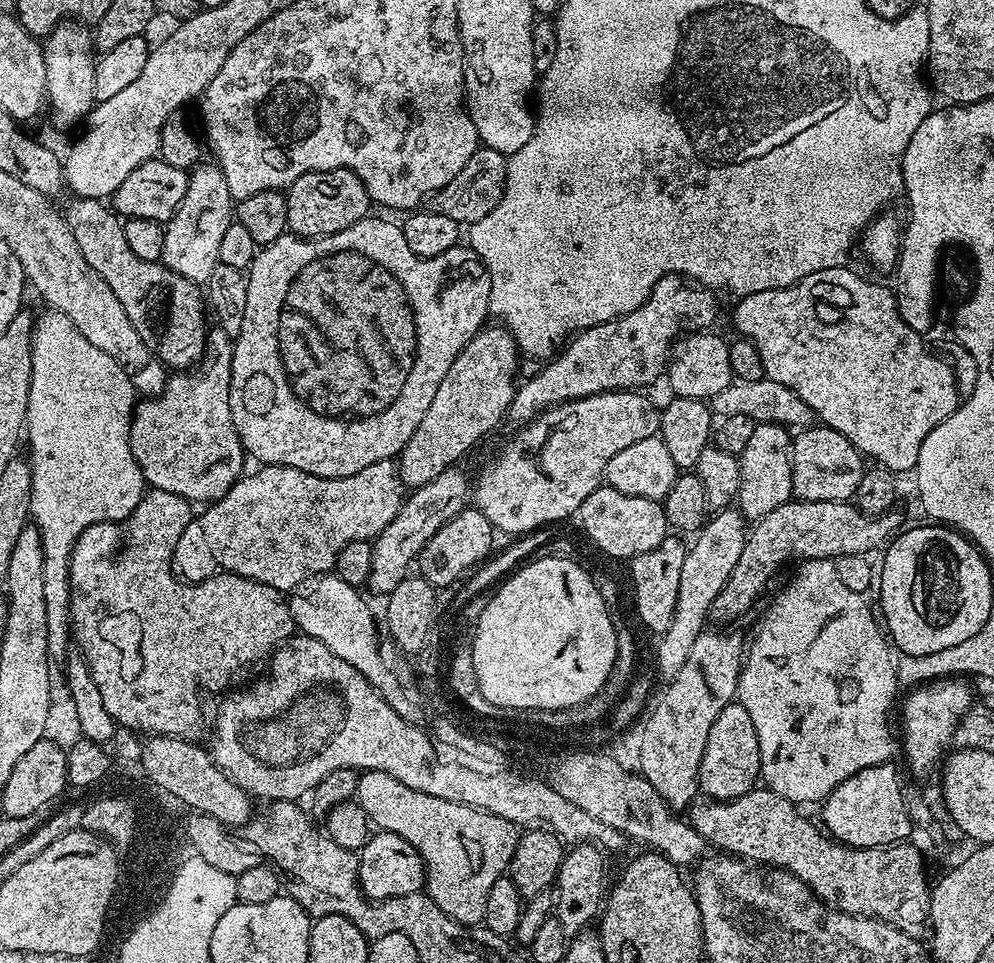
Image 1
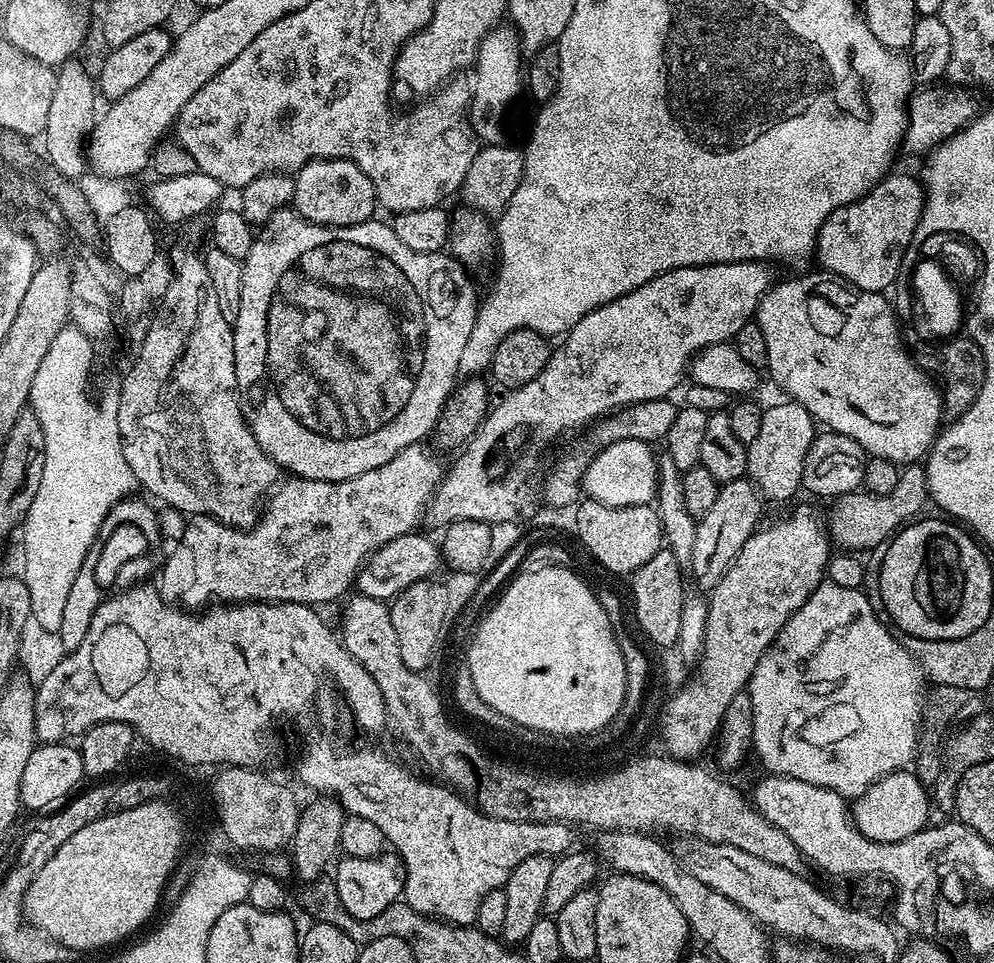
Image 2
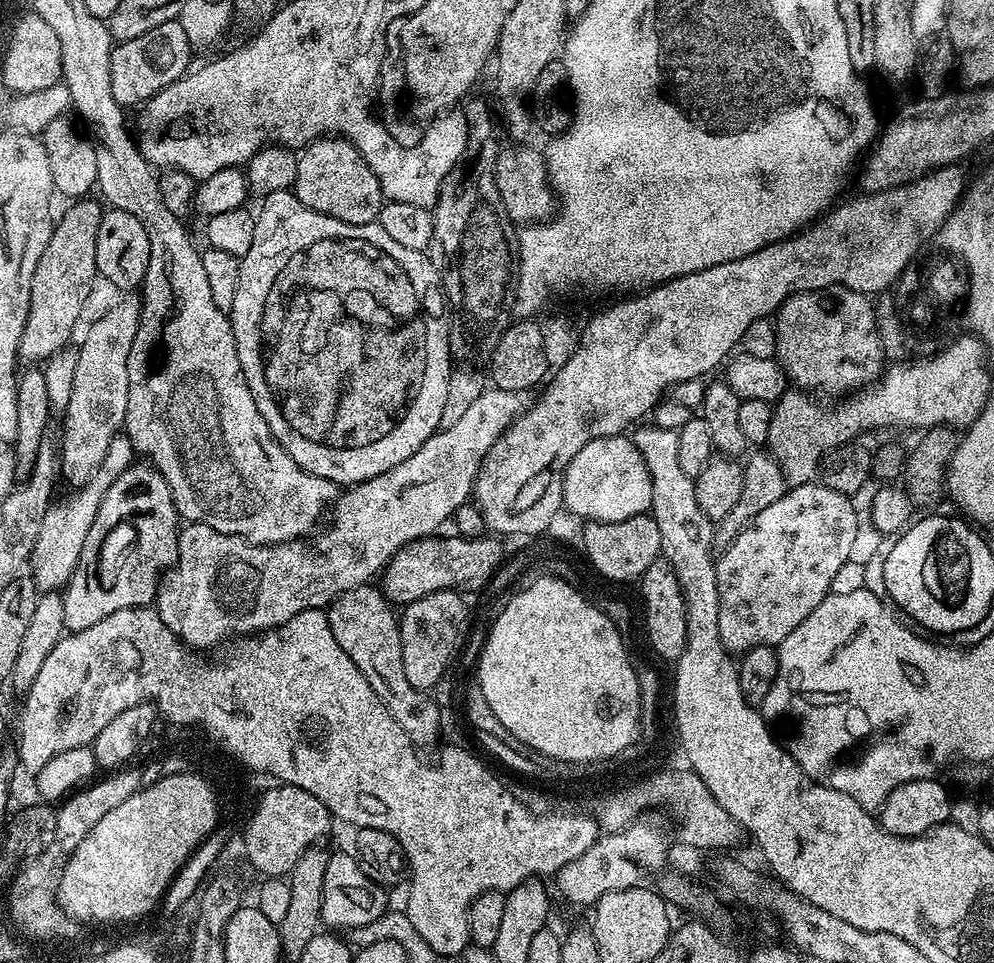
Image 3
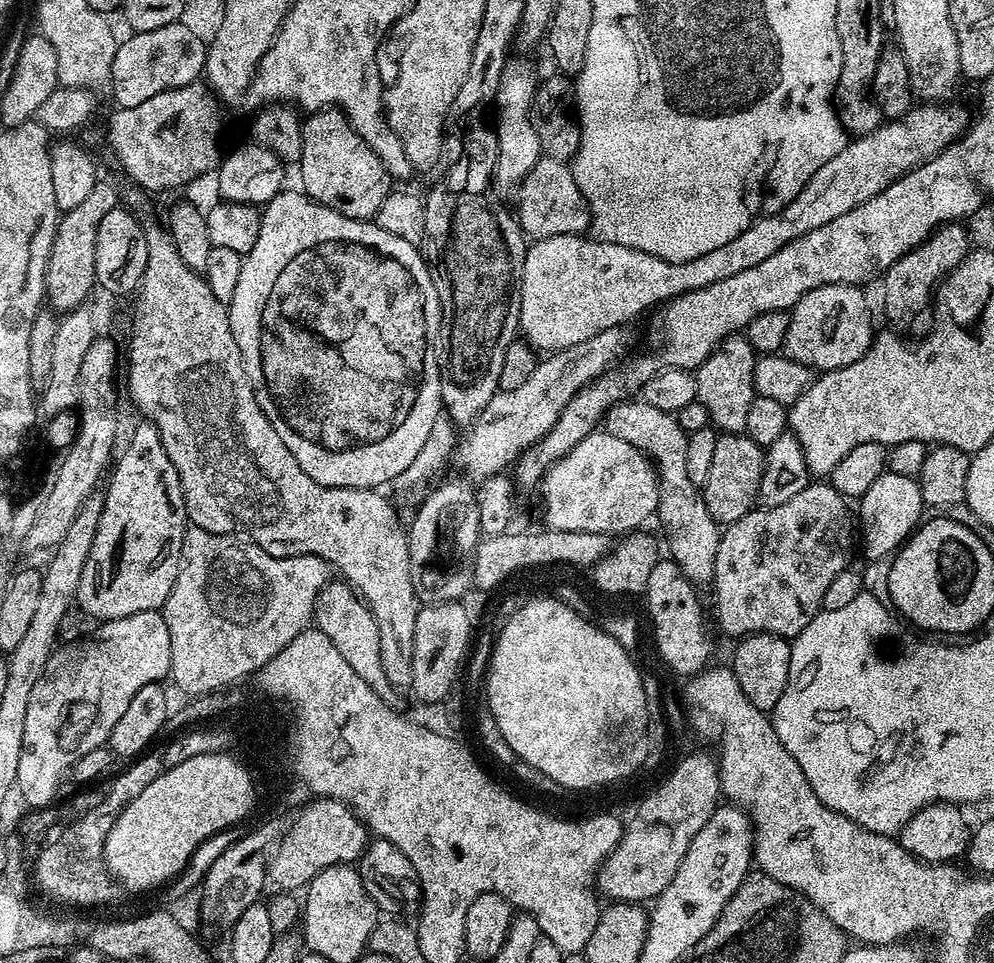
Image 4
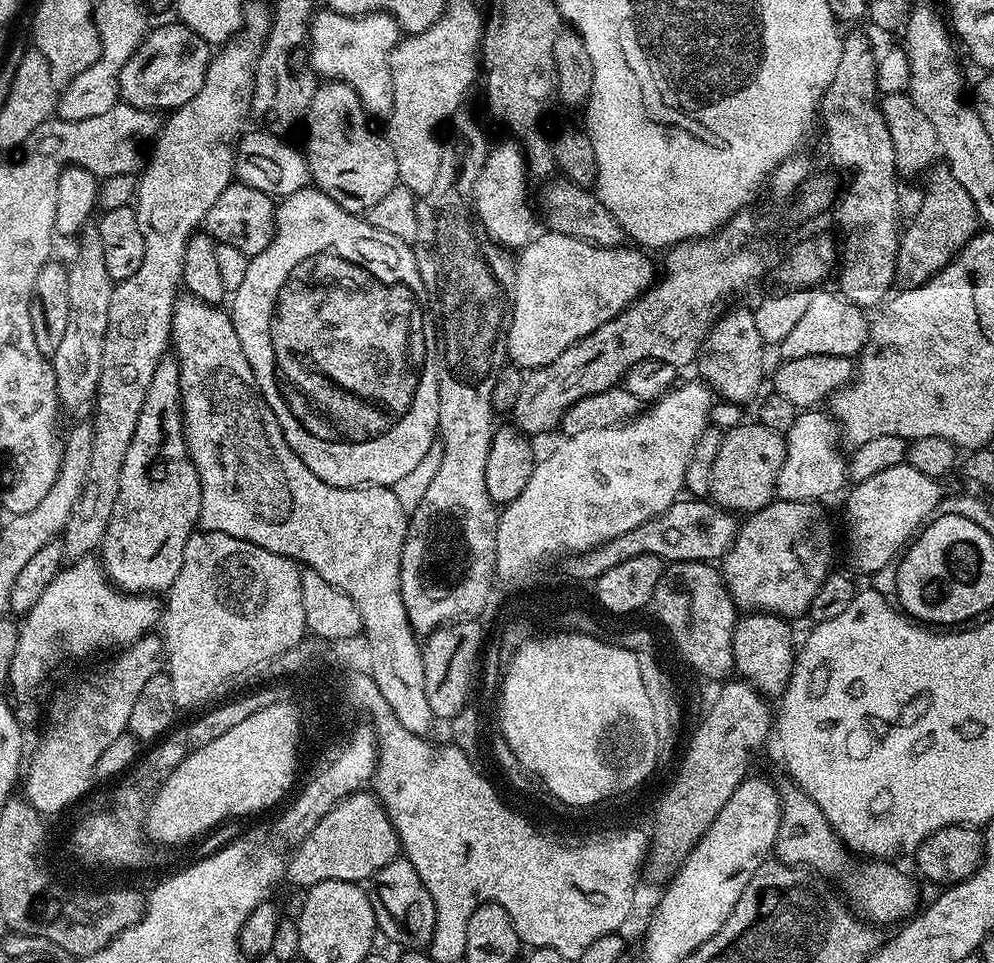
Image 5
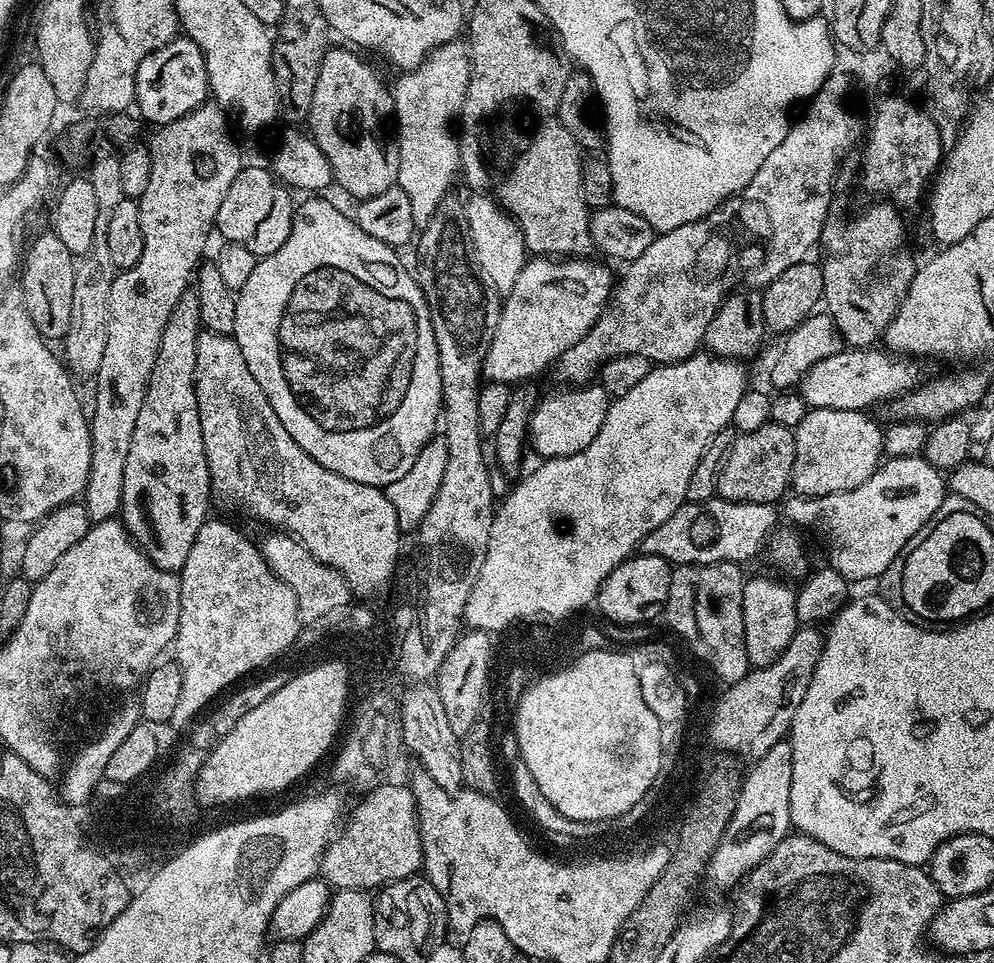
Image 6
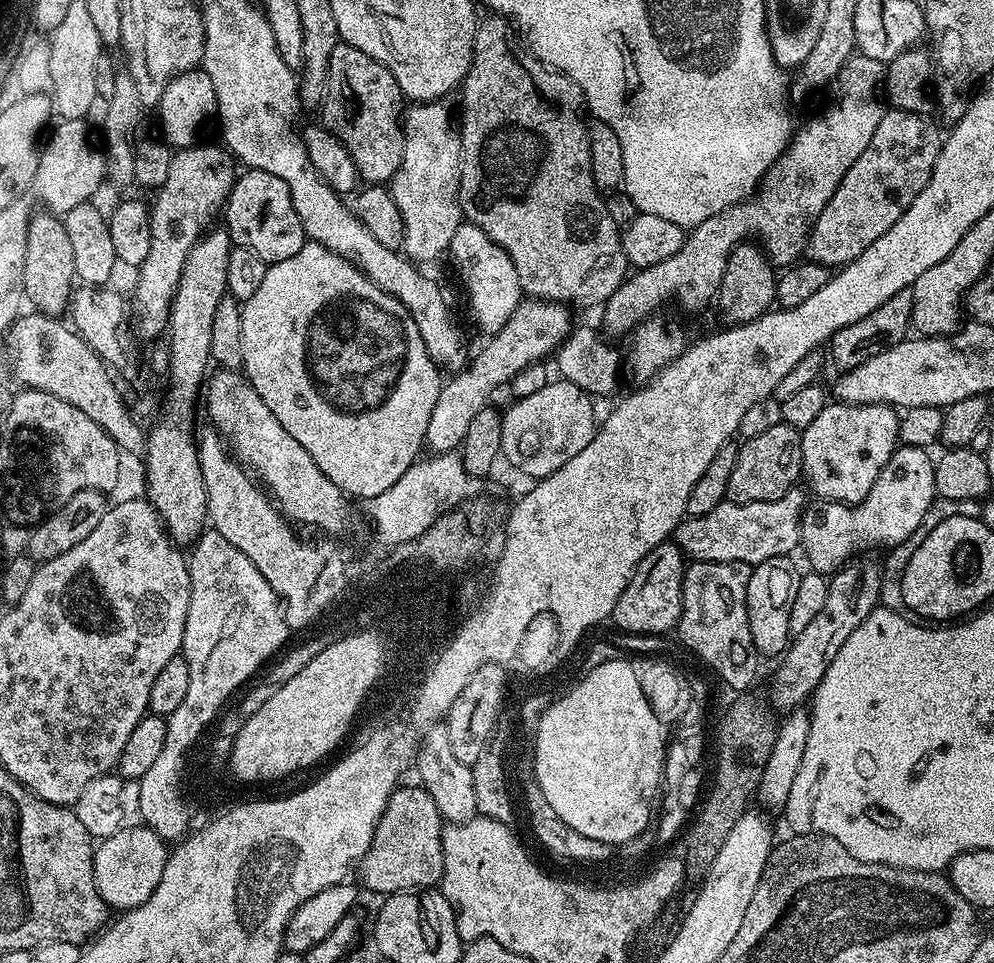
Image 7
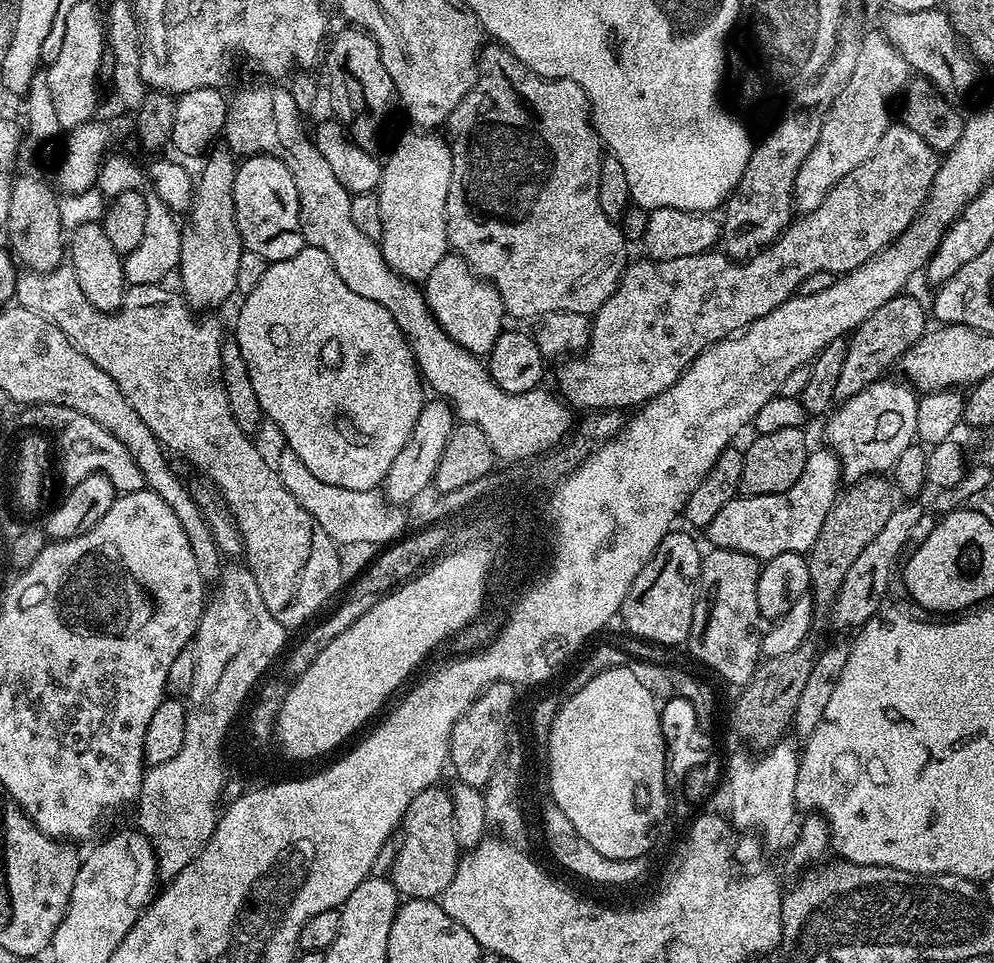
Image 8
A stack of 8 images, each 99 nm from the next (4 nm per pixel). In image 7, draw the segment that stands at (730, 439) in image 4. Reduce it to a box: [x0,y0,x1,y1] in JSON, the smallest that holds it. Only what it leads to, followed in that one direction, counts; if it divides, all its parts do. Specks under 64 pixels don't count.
[727,422,802,504]

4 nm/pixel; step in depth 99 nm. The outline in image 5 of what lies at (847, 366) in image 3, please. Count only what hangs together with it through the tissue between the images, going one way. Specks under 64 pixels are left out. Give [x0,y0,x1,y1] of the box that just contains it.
[778,291,870,360]

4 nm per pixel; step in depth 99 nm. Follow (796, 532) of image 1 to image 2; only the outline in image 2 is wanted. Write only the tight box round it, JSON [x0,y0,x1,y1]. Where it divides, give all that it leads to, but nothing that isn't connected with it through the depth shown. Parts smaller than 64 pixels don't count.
[826,463,928,554]

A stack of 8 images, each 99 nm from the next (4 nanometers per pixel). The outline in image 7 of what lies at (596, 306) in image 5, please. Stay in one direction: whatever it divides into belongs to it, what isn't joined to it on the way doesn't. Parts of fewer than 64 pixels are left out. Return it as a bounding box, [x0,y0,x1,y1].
[424,298,574,453]

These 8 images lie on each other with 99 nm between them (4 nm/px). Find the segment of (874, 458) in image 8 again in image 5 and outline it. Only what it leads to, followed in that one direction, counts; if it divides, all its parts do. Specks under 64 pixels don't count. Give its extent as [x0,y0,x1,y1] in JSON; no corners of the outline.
[776,411,846,502]

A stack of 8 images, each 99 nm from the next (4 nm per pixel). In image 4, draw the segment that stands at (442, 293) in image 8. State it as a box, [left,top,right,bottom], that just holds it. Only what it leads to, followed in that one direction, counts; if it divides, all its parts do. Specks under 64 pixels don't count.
[494,59,542,190]

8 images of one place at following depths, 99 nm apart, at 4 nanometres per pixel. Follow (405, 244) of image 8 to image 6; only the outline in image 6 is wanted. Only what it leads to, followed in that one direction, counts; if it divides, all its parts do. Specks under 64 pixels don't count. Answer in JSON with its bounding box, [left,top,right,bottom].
[391,38,470,226]

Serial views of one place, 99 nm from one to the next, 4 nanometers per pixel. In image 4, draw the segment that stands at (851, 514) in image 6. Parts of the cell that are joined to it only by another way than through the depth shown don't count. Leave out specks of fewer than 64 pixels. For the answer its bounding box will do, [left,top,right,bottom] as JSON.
[858,471,925,559]

